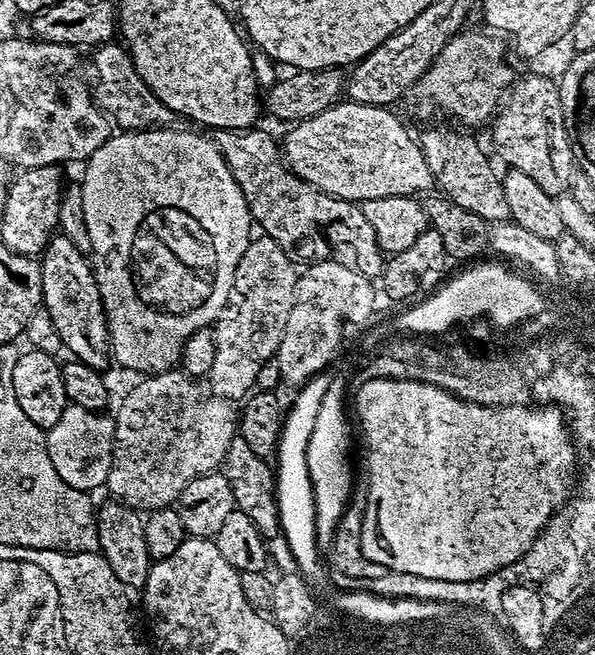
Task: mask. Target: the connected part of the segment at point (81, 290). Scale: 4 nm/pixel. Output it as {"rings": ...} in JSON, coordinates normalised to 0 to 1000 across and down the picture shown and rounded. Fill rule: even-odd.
{"rings":[[[94,357],[74,377],[66,400],[71,412],[71,467],[82,476],[106,530],[121,536],[116,539],[126,548],[145,553],[145,559],[180,563],[180,556],[185,556],[182,482],[175,478],[161,417],[150,392],[133,383],[118,363]]]}

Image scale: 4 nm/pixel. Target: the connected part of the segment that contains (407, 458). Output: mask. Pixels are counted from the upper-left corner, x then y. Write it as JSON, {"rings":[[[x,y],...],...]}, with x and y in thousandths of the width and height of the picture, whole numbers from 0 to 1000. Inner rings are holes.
{"rings":[[[655,576],[629,577],[625,582],[615,582],[613,586],[598,592],[598,635],[605,640],[605,653],[612,658],[612,684],[618,689],[618,715],[615,725],[622,730],[620,766],[615,771],[615,785],[608,794],[607,812],[607,843],[622,858],[635,860],[639,864],[649,864],[654,873],[674,873],[676,876],[696,876],[709,882],[736,882],[738,885],[755,885],[756,889],[783,889],[785,885],[810,884],[839,867],[849,867],[866,861],[869,855],[877,853],[891,840],[891,834],[903,824],[909,812],[921,803],[921,795],[928,792],[936,776],[950,768],[955,751],[955,731],[963,731],[965,710],[970,707],[968,681],[961,669],[956,649],[951,646],[950,634],[941,632],[939,621],[923,620],[924,623],[886,623],[881,614],[854,614],[845,620],[822,620],[812,614],[788,614],[785,609],[775,609],[761,597],[738,592],[733,588],[718,586],[703,580],[659,580]]]}

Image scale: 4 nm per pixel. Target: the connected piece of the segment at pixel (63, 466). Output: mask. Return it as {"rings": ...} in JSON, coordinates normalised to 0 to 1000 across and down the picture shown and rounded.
{"rings":[[[116,618],[104,637],[79,658],[79,692],[91,718],[121,747],[158,751],[182,733],[185,705],[190,704],[190,663],[193,640],[180,631],[145,626],[141,621]]]}

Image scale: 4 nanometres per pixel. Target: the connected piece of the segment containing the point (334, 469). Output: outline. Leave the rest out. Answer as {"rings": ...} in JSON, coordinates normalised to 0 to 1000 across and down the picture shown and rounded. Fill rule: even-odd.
{"rings":[[[563,577],[553,579],[551,594],[534,624],[534,640],[523,658],[519,685],[514,687],[521,736],[526,737],[528,803],[531,831],[538,840],[556,838],[563,806],[585,774],[595,737],[592,724],[592,666],[585,661],[585,635],[578,631],[578,586]]]}

